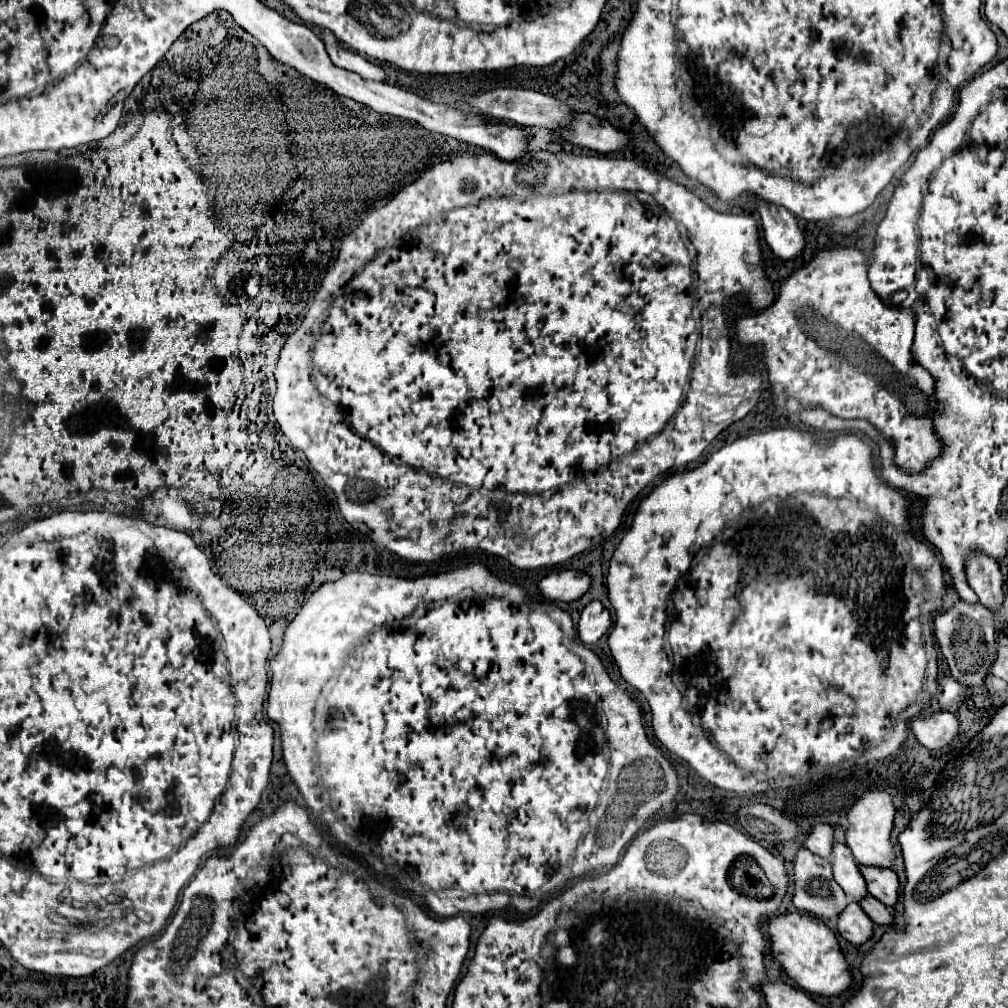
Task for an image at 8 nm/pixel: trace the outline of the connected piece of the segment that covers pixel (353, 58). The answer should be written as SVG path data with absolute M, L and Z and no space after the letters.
M320 30L322 32L322 40L326 44L326 52L330 56L330 60L338 66L338 68L344 68L344 70L350 70L358 76L362 76L364 80L376 80L376 82L388 82L388 74L382 66L378 64L372 64L368 62L364 56L360 54L354 54L354 52L348 52L344 50L338 40L328 32L328 30Z

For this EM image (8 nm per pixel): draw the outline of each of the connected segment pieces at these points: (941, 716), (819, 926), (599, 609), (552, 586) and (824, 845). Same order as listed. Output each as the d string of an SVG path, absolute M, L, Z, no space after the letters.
M938 712L930 718L914 718L910 728L922 746L938 750L948 746L958 736L960 722L950 712Z
M788 912L784 916L772 918L766 924L766 930L772 940L774 958L784 966L786 974L806 992L818 996L840 996L852 986L852 974L848 962L840 950L840 944L834 932L812 914Z
M590 602L580 614L578 622L578 638L584 644L598 642L610 628L610 612L600 602Z
M578 570L552 572L538 582L540 594L550 602L572 602L590 588L590 576Z
M816 824L808 838L804 840L804 848L830 860L830 852L834 848L834 828L828 824Z

